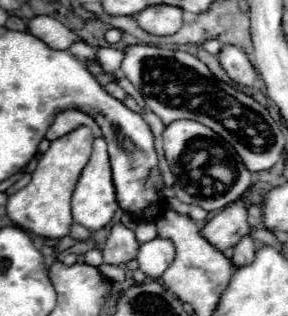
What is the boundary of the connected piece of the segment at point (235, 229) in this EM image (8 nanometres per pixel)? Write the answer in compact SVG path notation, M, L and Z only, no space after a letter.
M239 200L223 208L201 226L201 236L205 236L205 240L209 240L209 244L221 252L235 246L245 234L249 234L247 206Z

